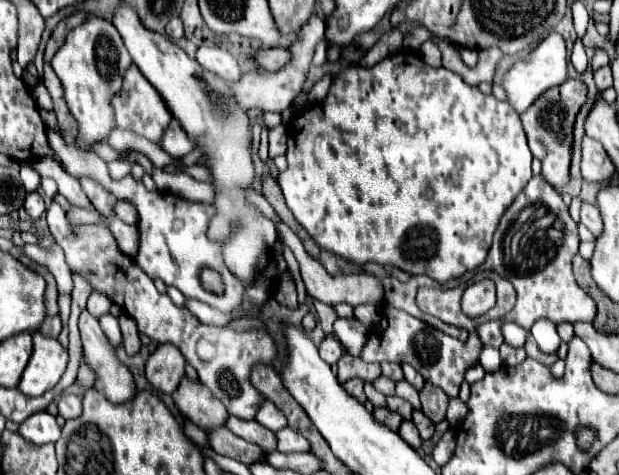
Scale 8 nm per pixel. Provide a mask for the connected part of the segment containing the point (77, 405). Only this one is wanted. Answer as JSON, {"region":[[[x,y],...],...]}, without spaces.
{"region":[[[63,394],[59,398],[59,414],[67,418],[77,418],[81,414],[81,396],[77,394]]]}

